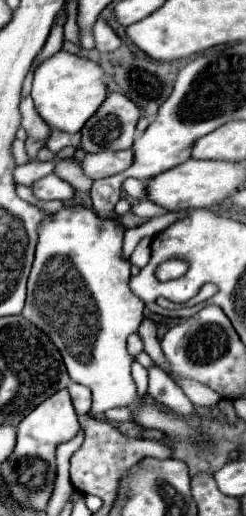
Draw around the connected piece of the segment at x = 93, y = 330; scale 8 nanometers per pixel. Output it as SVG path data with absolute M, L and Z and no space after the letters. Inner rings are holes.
M90 208L60 210L52 214L52 218L48 218L38 232L40 238L36 246L36 260L28 278L28 298L22 316L28 318L28 322L32 322L38 330L44 330L48 338L52 338L54 346L64 358L70 378L92 390L92 410L88 416L96 418L110 408L130 408L132 422L140 424L142 428L156 428L164 432L172 444L210 444L212 438L198 434L182 416L164 406L158 406L156 402L150 402L148 398L138 396L134 378L130 374L134 358L126 350L126 338L136 332L144 320L144 302L138 300L128 286L130 262L122 258L124 232L124 226L116 224L114 220L100 220Z

